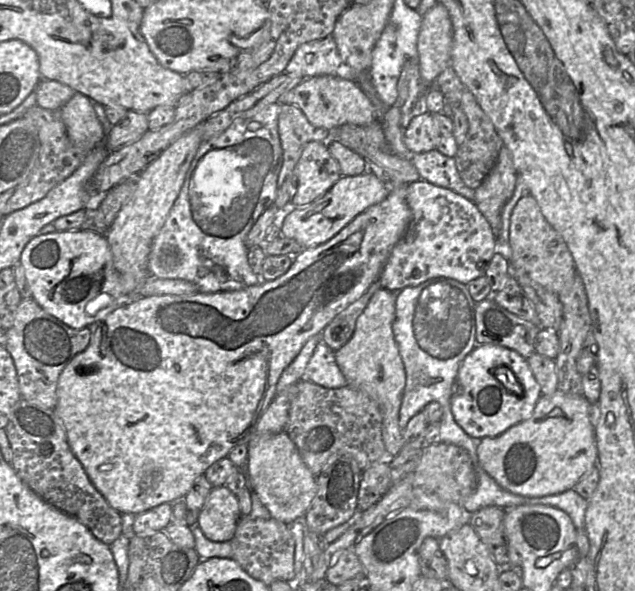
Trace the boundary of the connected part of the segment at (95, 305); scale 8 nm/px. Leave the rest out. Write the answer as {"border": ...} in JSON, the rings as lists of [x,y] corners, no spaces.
{"border":[[[81,228],[55,231],[53,233],[35,236],[29,241],[20,257],[32,297],[50,315],[74,329],[82,329],[98,323],[108,314],[137,299],[153,295],[192,295],[198,293],[195,284],[180,279],[160,279],[147,276],[132,291],[128,291],[123,279],[113,264],[113,256],[105,234],[84,230]]]}

